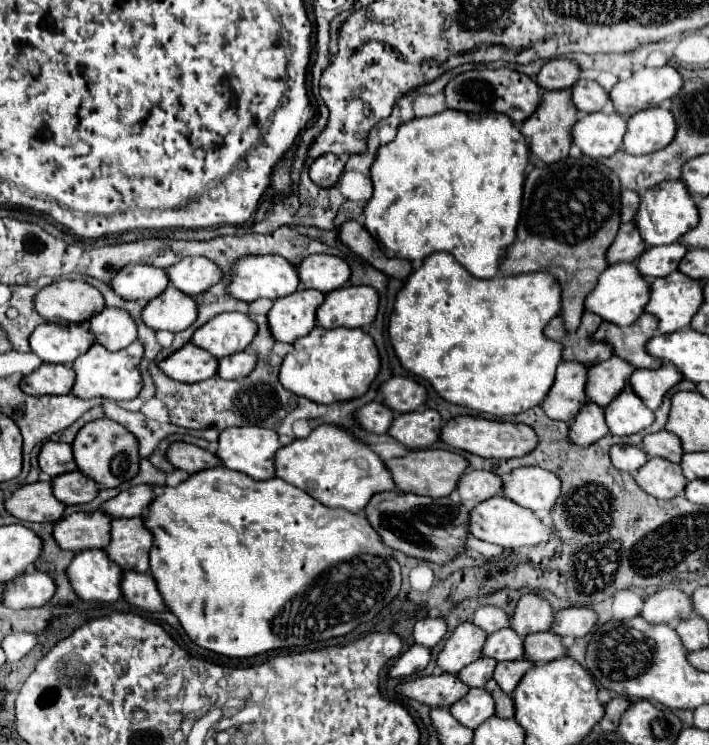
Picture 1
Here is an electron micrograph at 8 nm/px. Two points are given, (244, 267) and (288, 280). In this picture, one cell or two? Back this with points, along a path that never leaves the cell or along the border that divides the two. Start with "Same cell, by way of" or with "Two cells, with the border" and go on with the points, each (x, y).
Same cell, by way of (288, 284)

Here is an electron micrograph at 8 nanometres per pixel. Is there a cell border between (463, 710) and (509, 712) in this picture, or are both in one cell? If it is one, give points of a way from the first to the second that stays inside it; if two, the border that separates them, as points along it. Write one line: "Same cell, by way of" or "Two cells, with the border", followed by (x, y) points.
Two cells, with the border (484, 688), (484, 691), (489, 691), (491, 693), (491, 696), (493, 696), (493, 698), (495, 699), (495, 715)

